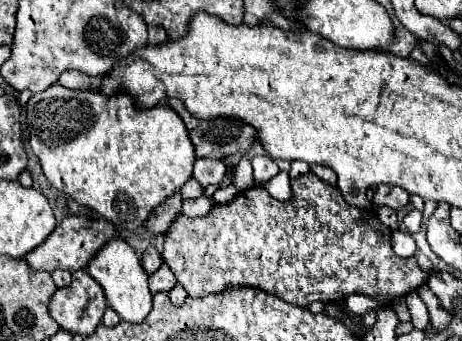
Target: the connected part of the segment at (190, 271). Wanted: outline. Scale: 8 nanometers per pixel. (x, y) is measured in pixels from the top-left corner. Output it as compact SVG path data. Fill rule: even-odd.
M313 173L291 179L291 187L293 199L287 199L285 203L273 199L263 187L249 187L231 203L215 205L203 219L179 215L173 221L165 235L163 259L189 297L205 297L223 291L229 283L237 283L261 287L263 291L273 293L297 307L307 307L313 301L333 303L353 293L377 299L383 307L389 307L393 299L399 299L427 283L431 271L423 271L415 257L401 259L395 255L391 247L393 231L381 223L373 209L359 209L345 203L337 187L317 179Z

